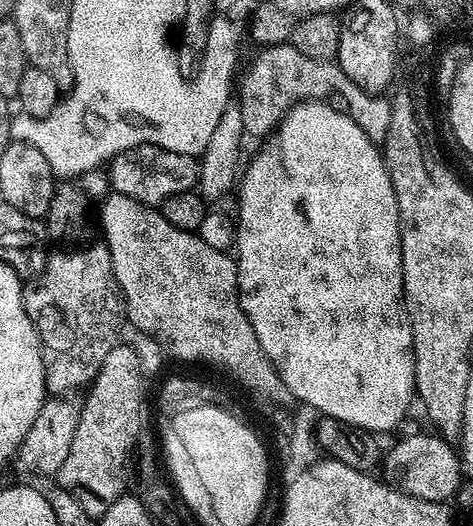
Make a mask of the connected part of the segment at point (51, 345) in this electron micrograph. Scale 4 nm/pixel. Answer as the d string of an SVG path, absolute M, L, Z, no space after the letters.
M96 240L92 246L67 246L64 250L50 251L47 267L23 287L23 307L39 334L43 347L43 367L47 377L47 393L51 396L71 396L74 390L90 387L99 366L117 344L115 333L125 322L123 294L113 272L111 253L107 243Z

